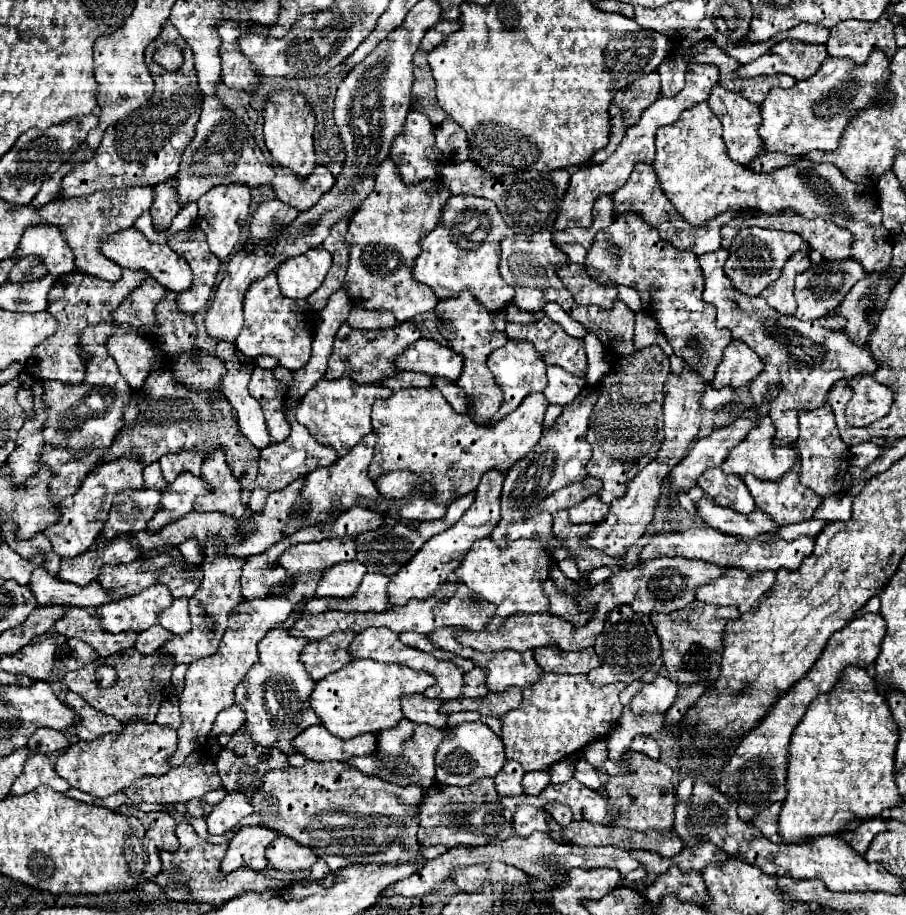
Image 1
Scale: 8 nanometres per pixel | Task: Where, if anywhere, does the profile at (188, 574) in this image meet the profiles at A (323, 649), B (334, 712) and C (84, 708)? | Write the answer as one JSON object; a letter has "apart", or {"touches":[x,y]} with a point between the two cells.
{"A":"apart","B":"apart","C":"apart"}

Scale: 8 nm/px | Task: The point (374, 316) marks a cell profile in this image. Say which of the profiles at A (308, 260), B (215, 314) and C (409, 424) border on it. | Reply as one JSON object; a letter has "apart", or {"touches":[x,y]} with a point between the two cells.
{"A":"apart","B":"apart","C":"apart"}

